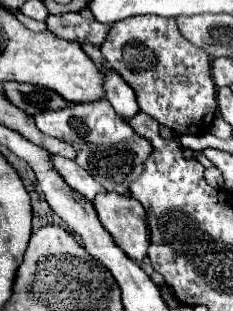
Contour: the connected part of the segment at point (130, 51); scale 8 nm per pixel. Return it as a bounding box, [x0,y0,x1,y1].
[101,16,217,136]

